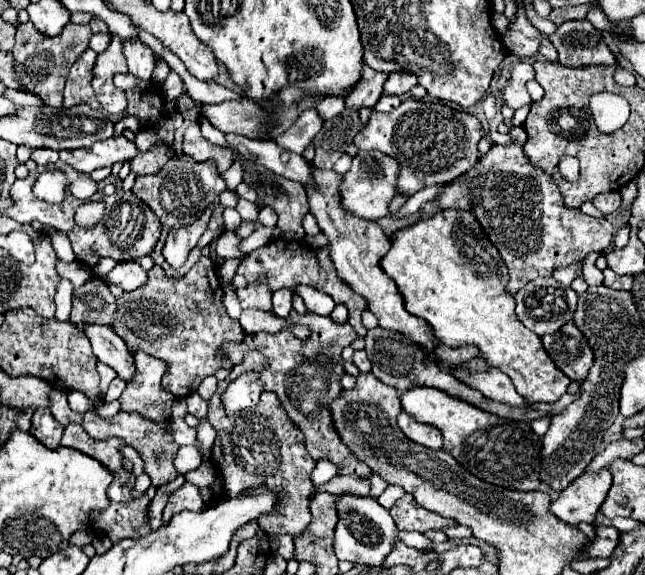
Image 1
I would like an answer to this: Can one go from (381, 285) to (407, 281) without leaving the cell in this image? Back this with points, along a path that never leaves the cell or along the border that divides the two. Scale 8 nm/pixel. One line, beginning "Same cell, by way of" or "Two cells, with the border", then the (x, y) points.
Two cells, with the border (382, 258), (382, 260), (379, 260), (379, 266), (382, 267), (385, 274), (391, 280), (394, 280), (399, 294), (403, 295), (407, 309)

